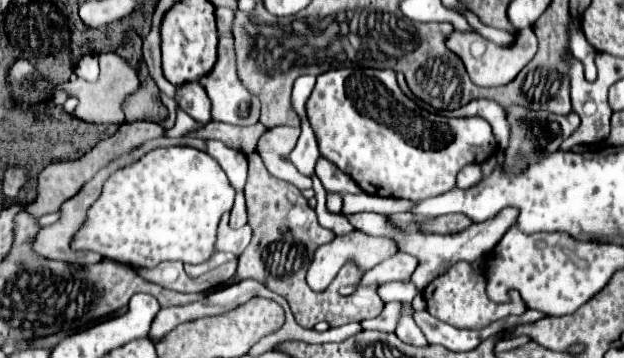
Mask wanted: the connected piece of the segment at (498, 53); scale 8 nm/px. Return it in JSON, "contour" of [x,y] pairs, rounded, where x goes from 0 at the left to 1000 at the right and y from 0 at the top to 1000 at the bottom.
{"contour":[[[835,81],[825,103],[825,120],[816,131],[800,131],[793,120],[787,120],[784,109],[771,103],[768,92],[739,92],[739,87],[726,87],[713,126],[739,159],[739,170],[745,176],[745,193],[755,215],[755,226],[768,243],[796,243],[796,237],[809,237],[816,226],[822,226],[829,215],[829,204],[854,165],[857,142],[861,142],[861,103],[854,92],[854,81]]]}

